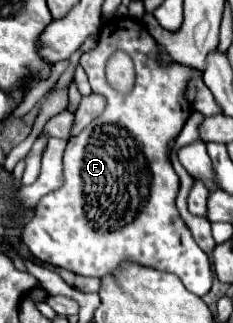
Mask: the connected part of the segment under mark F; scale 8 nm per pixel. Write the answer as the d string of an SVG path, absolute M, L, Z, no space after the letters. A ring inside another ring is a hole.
M114 17L106 21L98 35L98 47L84 53L80 57L80 65L90 79L92 91L104 95L108 105L98 119L82 129L82 133L68 139L64 151L64 185L38 201L34 219L28 221L22 231L22 241L42 261L64 267L78 275L106 277L106 273L114 273L124 261L128 261L164 273L174 273L190 293L200 297L206 295L212 287L210 259L198 247L192 231L178 213L176 195L180 189L180 177L168 159L168 145L180 135L192 111L192 105L186 99L188 83L190 79L202 77L202 71L178 61L162 63L156 39L140 21L132 17ZM116 51L128 53L136 67L136 83L128 95L114 91L104 75L106 61Z

